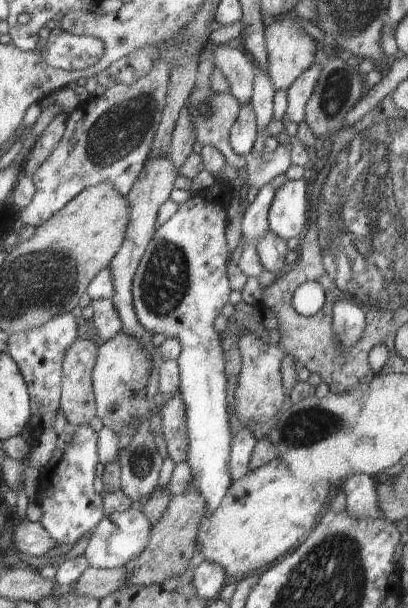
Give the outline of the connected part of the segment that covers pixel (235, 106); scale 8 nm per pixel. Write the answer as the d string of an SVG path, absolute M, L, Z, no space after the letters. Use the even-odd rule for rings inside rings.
M210 86L204 88L195 87L190 93L188 100L188 114L193 128L194 140L203 147L215 148L226 159L229 166L237 166L239 158L230 146L230 131L232 125L236 122L240 112L240 103L232 96L230 92L217 93Z

